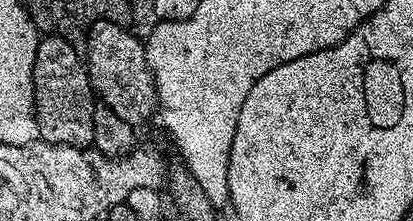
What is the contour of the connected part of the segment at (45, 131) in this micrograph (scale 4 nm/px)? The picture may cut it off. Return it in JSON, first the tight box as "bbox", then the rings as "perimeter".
{"bbox":[32,34,96,147],"perimeter":[[[55,34],[39,37],[32,68],[32,88],[34,115],[41,141],[57,146],[93,147],[92,116],[96,95],[90,85],[90,74],[86,71],[83,55],[75,43]]]}

